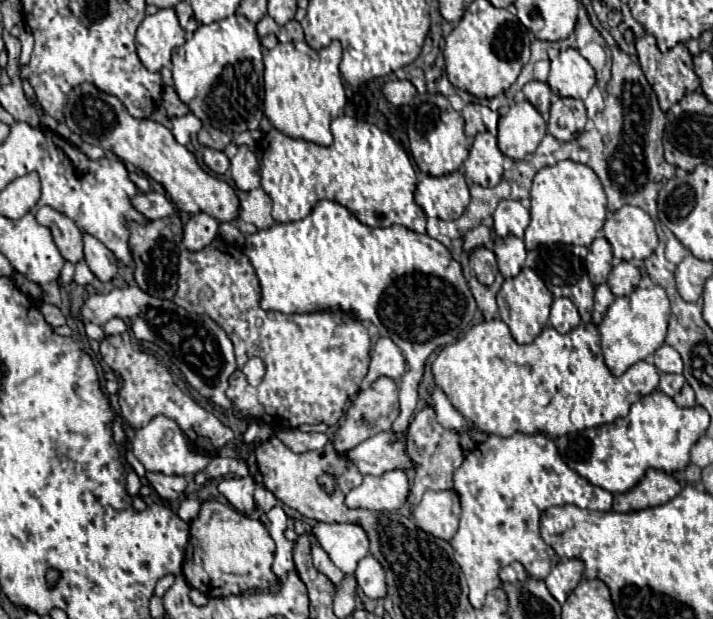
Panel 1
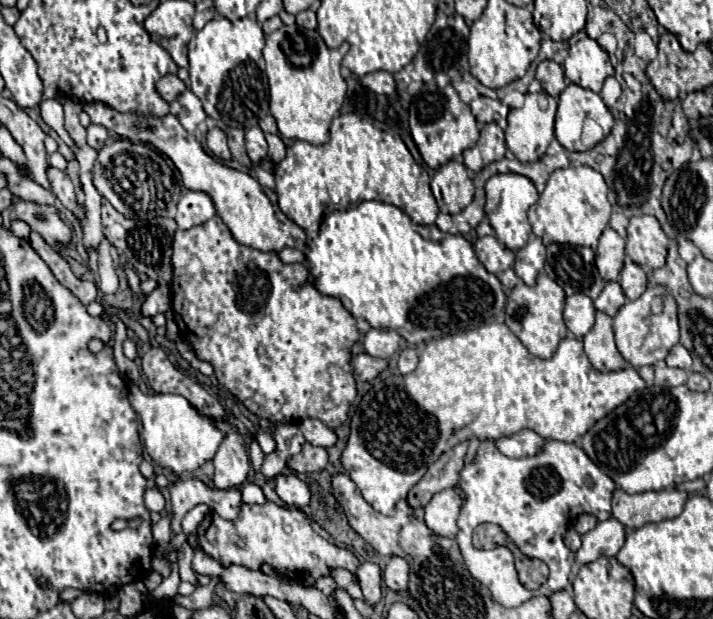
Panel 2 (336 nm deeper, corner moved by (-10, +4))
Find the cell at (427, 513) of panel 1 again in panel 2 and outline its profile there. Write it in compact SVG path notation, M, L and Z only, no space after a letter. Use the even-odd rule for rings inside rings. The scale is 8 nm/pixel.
M456 488L438 492L424 508L426 526L438 536L454 538L458 532L456 520L458 520L460 504L462 504L462 498Z

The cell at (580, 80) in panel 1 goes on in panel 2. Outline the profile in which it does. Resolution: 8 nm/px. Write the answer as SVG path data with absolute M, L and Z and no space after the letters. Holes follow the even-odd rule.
M580 38L568 50L564 60L564 74L572 84L580 84L592 92L600 92L608 76L614 76L614 68L608 54L592 38Z

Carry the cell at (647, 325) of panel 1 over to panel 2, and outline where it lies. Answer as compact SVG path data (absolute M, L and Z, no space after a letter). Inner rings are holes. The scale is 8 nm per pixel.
M650 284L646 292L638 300L628 300L618 314L614 316L614 334L616 346L622 358L632 364L634 368L640 366L654 366L662 362L672 346L680 340L678 330L678 304L672 294L660 284Z

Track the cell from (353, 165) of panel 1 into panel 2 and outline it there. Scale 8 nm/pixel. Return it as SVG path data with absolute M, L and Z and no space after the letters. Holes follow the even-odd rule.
M342 114L336 116L330 126L330 142L324 146L312 146L308 142L296 140L286 148L284 160L274 166L276 176L276 194L280 210L302 230L318 232L322 218L326 218L332 210L346 210L350 202L360 200L382 200L406 212L416 224L434 224L438 216L438 204L430 190L430 176L428 172L416 164L412 154L408 152L406 144L398 134L388 130L388 126L369 116L356 114Z

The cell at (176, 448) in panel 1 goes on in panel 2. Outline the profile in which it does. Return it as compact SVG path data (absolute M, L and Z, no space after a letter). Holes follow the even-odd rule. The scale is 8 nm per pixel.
M134 386L130 392L130 404L140 414L142 428L144 428L142 438L150 458L162 468L168 468L178 476L202 468L208 460L214 458L218 446L224 440L224 432L216 428L216 424L210 418L200 416L196 408L192 408L188 400L182 396L172 396L172 394L148 396Z

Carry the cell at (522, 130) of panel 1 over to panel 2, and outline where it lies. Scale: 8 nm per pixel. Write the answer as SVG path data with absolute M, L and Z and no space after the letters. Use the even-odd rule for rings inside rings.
M526 94L524 106L518 110L510 110L508 128L506 128L506 146L520 162L536 162L544 156L548 144L554 140L554 116L556 116L556 100L548 94ZM540 100L546 100L546 106L540 106Z

